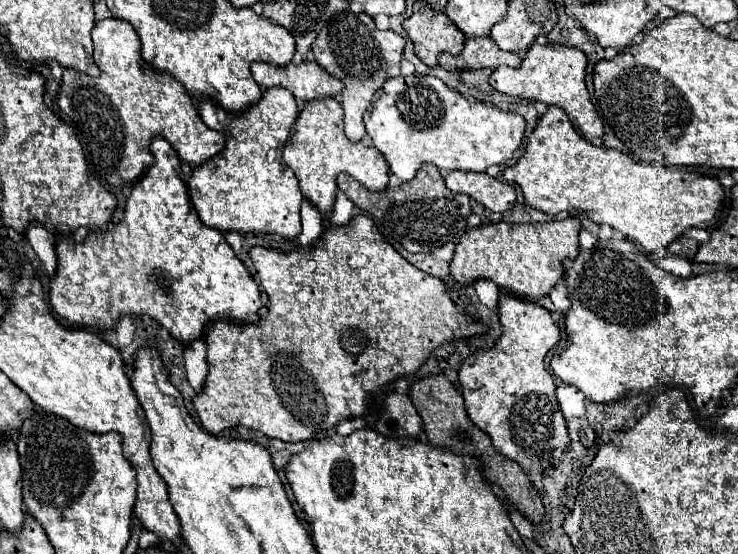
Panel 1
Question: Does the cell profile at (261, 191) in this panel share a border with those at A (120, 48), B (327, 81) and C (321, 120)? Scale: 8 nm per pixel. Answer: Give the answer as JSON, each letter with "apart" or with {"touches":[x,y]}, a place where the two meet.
{"A":{"touches":[215,130]},"B":{"touches":[281,86]},"C":{"touches":[285,161]}}

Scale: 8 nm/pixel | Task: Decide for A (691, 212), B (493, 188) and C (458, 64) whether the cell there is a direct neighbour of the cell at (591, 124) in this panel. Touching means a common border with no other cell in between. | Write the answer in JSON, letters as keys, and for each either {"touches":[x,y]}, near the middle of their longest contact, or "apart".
{"A":{"touches":[570,121]},"B":"apart","C":{"touches":[510,66]}}

